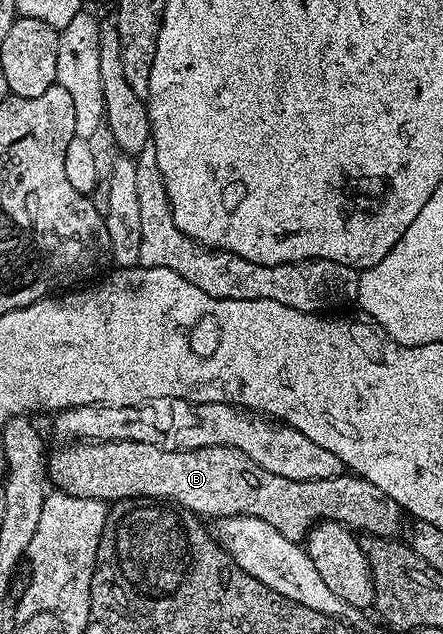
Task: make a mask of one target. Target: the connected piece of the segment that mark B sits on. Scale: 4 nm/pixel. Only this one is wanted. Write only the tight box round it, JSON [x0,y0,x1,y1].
[46,438,405,543]

